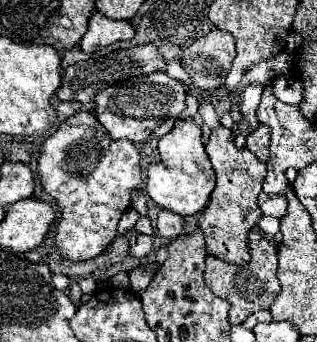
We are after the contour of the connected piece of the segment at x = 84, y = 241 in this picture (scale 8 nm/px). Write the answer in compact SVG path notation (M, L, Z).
M87 109L63 121L43 143L37 171L45 193L55 199L61 211L55 243L63 257L71 261L93 259L115 239L117 223L131 207L131 191L141 187L139 159L135 143L113 141Z

